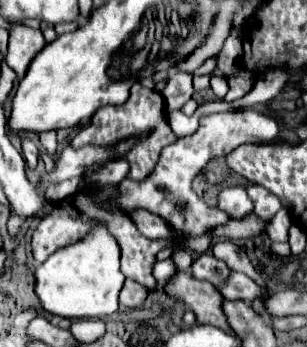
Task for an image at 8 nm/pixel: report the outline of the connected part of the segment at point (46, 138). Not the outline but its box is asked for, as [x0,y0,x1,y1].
[40,130,57,154]

